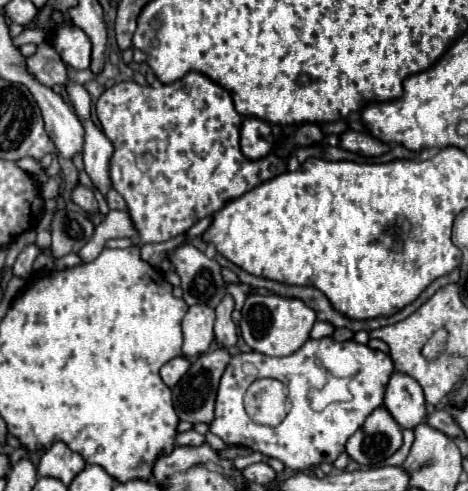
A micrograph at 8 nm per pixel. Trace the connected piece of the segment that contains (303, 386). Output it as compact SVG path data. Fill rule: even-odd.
M330 337L308 339L296 353L286 357L268 357L264 353L238 353L230 359L216 397L216 419L210 425L210 431L218 435L224 443L230 445L248 445L252 451L258 451L266 457L280 459L286 467L302 471L310 465L334 463L334 459L344 451L348 437L360 429L364 419L384 403L384 389L394 373L392 361L386 353L360 345L356 341L338 343ZM328 377L348 379L348 391L352 399L346 403L334 403L326 411L314 411L308 401L310 389L320 389L326 385ZM256 379L278 379L288 387L288 397L292 403L290 413L276 427L254 423L244 411L244 393Z

